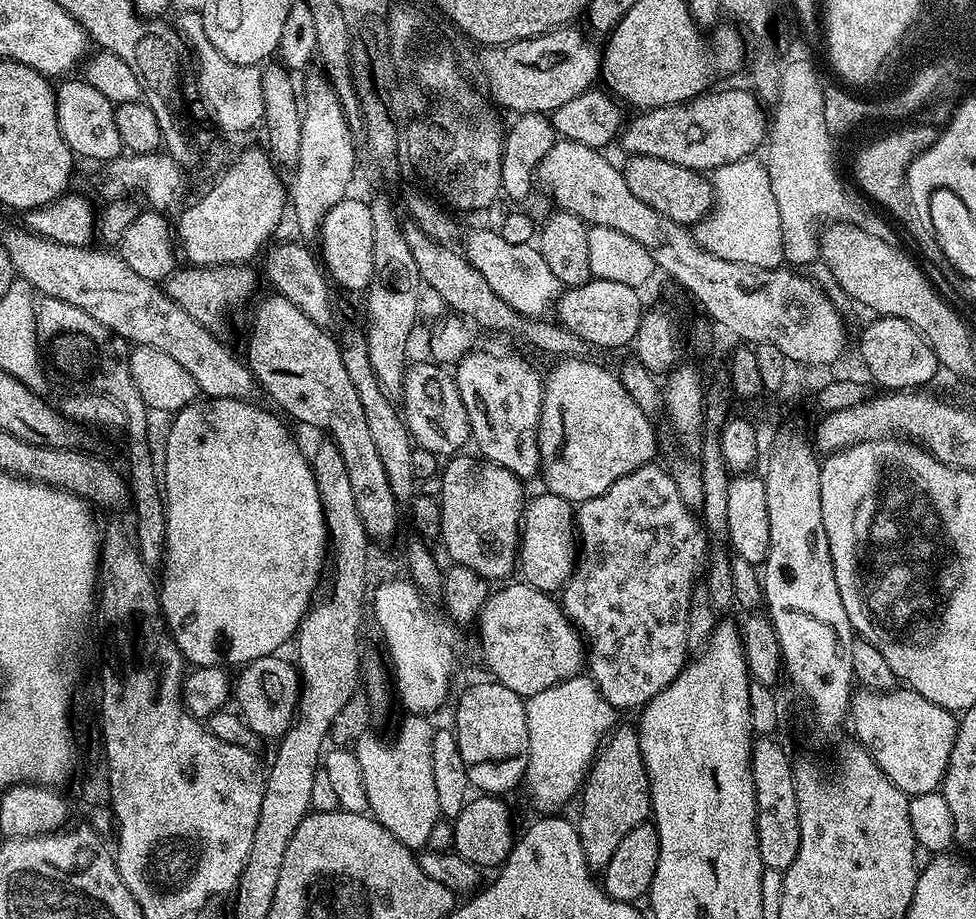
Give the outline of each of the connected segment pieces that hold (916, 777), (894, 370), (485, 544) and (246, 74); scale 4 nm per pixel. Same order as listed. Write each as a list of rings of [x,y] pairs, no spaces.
[[[897,686],[891,692],[869,692],[867,690],[856,690],[852,693],[850,705],[850,724],[856,731],[855,739],[874,758],[874,762],[910,798],[935,792],[943,785],[946,766],[950,762],[950,750],[954,746],[958,720],[947,708],[938,706],[922,694],[913,692],[907,686]]]
[[[881,316],[873,319],[873,324],[868,324],[864,328],[864,333],[860,336],[860,347],[858,347],[859,356],[865,360],[870,372],[873,374],[874,381],[877,385],[881,384],[884,390],[920,390],[935,378],[936,372],[941,371],[938,358],[934,354],[934,350],[925,340],[923,334],[914,326],[910,326],[910,322],[906,322],[902,318],[894,318],[893,316]]]
[[[464,455],[451,457],[440,474],[440,540],[452,564],[470,566],[490,582],[504,582],[518,568],[516,553],[526,503],[525,485],[502,466]]]
[[[199,11],[184,12],[174,20],[189,49],[194,53],[198,71],[195,73],[196,83],[205,105],[212,107],[211,119],[216,119],[215,127],[224,132],[244,132],[247,128],[259,125],[264,118],[264,103],[262,102],[261,69],[250,64],[230,62],[230,58],[222,58],[214,46],[204,38],[204,23]]]

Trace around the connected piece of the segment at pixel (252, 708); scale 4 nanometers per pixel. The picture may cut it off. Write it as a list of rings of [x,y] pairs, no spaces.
[[[273,654],[251,660],[239,672],[240,677],[234,680],[234,704],[236,700],[235,707],[248,729],[257,734],[269,732],[273,738],[287,732],[296,718],[296,705],[300,702],[300,673],[295,663]]]

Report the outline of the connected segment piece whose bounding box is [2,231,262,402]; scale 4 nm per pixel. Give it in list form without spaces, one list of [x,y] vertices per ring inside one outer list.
[[[8,232],[2,236],[2,243],[6,246],[6,250],[10,254],[10,262],[13,268],[16,269],[16,274],[19,279],[25,280],[32,285],[33,289],[41,297],[49,296],[50,298],[58,298],[62,302],[70,302],[70,306],[78,306],[78,310],[86,310],[86,314],[90,314],[90,318],[94,318],[97,322],[102,322],[102,326],[106,326],[113,336],[121,336],[122,339],[128,341],[132,346],[143,346],[146,348],[157,348],[162,350],[162,354],[170,354],[170,358],[174,358],[174,362],[178,362],[178,366],[182,366],[182,370],[186,370],[186,374],[190,374],[190,378],[194,378],[197,389],[209,400],[247,400],[249,402],[257,399],[256,395],[261,395],[262,389],[256,382],[256,375],[249,370],[247,363],[243,359],[240,360],[219,340],[217,334],[211,328],[204,328],[198,322],[194,322],[194,318],[190,318],[190,314],[186,314],[186,310],[182,310],[182,306],[178,306],[178,302],[174,302],[164,293],[163,287],[159,283],[142,278],[142,274],[134,274],[134,270],[130,270],[130,266],[126,266],[126,262],[115,251],[100,250],[98,252],[94,246],[62,246],[62,242],[54,242],[47,240],[44,236],[33,236],[20,232]]]

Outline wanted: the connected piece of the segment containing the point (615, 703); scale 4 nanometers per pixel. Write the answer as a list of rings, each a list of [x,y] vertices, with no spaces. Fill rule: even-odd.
[[[659,463],[643,464],[638,470],[618,478],[606,494],[598,494],[598,498],[590,498],[584,501],[575,509],[576,531],[578,533],[578,552],[576,558],[576,568],[572,571],[572,576],[564,584],[562,591],[558,596],[558,604],[563,609],[565,616],[580,630],[583,639],[586,641],[586,672],[602,698],[610,702],[610,706],[617,710],[623,708],[643,709],[684,668],[686,661],[689,659],[688,651],[688,611],[692,605],[692,591],[698,587],[698,577],[706,564],[706,557],[710,551],[710,540],[704,530],[704,525],[698,519],[697,513],[682,502],[682,496],[678,494],[678,486],[672,481],[672,473],[667,467],[659,468]]]

